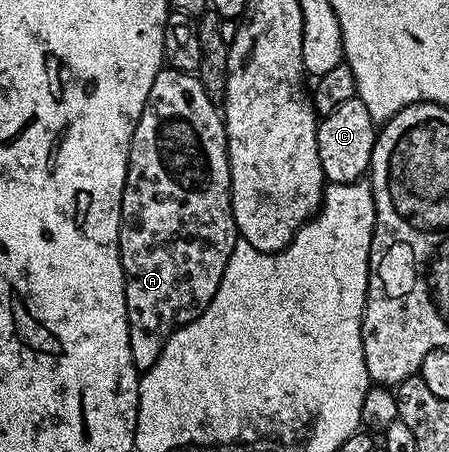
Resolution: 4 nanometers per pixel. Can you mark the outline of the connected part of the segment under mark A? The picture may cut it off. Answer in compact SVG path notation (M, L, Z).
M161 68L148 103L134 128L128 153L128 175L120 205L120 263L124 269L130 352L137 371L149 370L168 337L208 307L218 292L222 272L238 241L232 211L228 141L217 103L206 96L196 74Z

